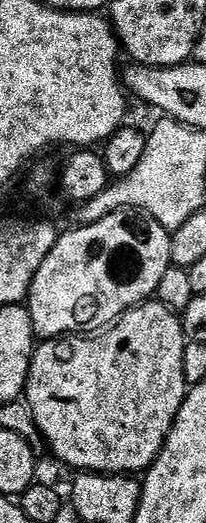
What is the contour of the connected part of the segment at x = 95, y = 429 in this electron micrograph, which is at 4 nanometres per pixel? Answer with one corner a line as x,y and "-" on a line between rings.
158,300
141,302
137,306
125,311
120,318
106,332
98,336
64,336
61,338
48,338
40,341
35,348
35,354
31,358
31,367
27,377
25,401
33,412
33,420
37,424
39,433
43,435
46,445
51,445
51,450
67,466
72,466
72,471
86,472
88,474
126,474
139,476
150,470
151,465
157,460
157,456
163,451
171,426
175,417
179,414
184,400
187,399
189,389
185,380
185,348
187,338
183,334
183,320
176,311
165,308

